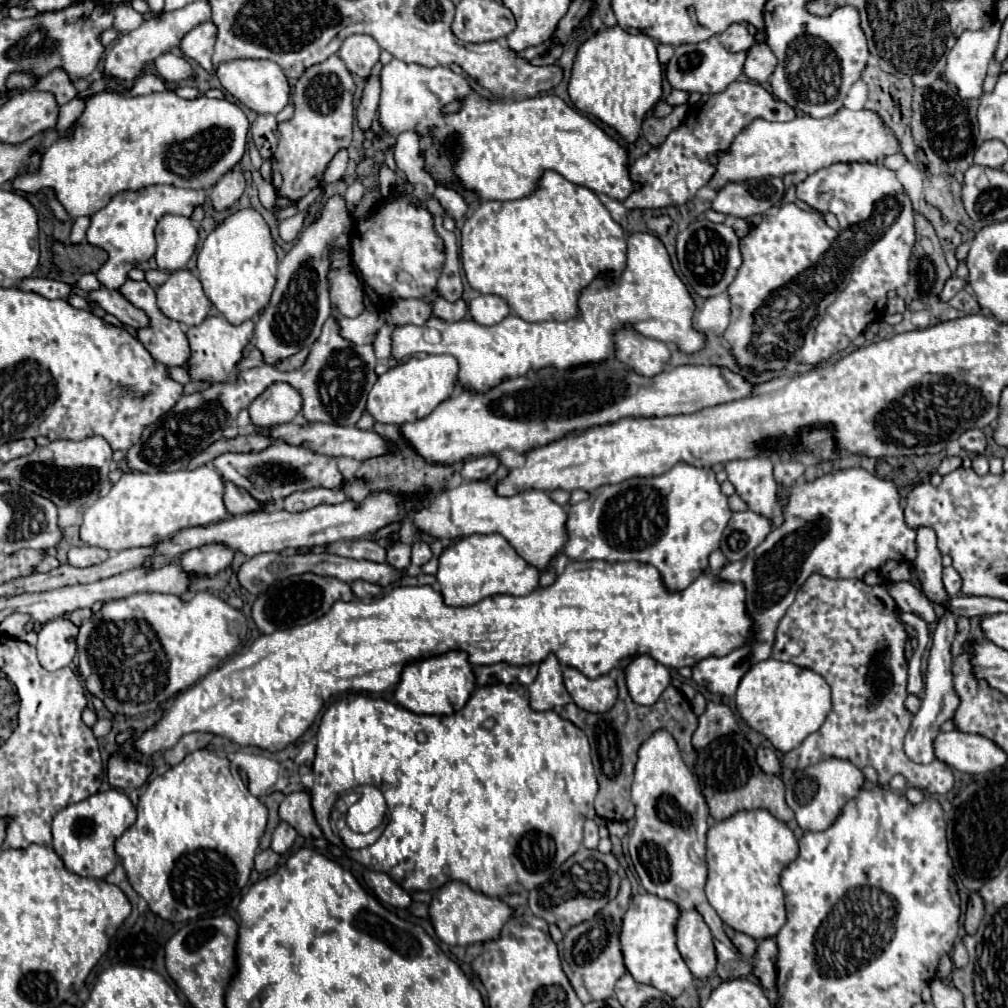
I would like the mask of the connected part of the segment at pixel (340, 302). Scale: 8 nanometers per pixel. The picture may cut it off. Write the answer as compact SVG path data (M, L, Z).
M349 267L331 269L327 281L329 281L331 303L333 307L337 307L337 311L341 311L343 317L361 315L361 311L365 311L363 287L353 269Z

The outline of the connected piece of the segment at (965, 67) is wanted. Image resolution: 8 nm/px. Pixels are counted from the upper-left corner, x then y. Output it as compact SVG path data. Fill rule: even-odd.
M995 21L995 23L991 23L987 29L963 31L961 37L957 39L955 47L947 53L945 79L947 79L949 85L957 87L957 93L959 93L963 99L981 97L981 93L983 93L983 79L985 79L985 75L987 75L989 61L993 59L993 53L995 53L995 47L997 47L999 29L1001 29L1001 23Z

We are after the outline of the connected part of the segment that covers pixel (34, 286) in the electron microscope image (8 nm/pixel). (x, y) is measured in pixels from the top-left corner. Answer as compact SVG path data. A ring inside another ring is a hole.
M29 277L21 283L23 291L33 291L33 293L39 293L43 295L45 299L63 299L69 295L71 287L67 283L61 283L61 281L53 281L53 279L39 279L39 277Z

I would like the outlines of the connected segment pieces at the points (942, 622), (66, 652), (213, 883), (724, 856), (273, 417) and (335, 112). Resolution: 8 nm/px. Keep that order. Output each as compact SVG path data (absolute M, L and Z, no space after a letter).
M947 611L945 617L941 617L937 621L937 631L933 635L933 649L929 655L929 667L927 667L927 683L925 683L925 693L921 699L921 709L913 715L911 719L911 727L905 735L905 755L913 761L913 763L931 763L935 761L933 755L933 739L935 735L941 731L943 723L949 721L959 705L959 699L953 691L953 681L951 681L951 643L955 637L957 625L955 625L955 617Z
M65 617L51 619L41 627L37 641L37 655L39 663L47 671L57 671L73 661L77 653L77 643L75 643L77 631L79 629Z
M199 749L199 751L189 753L179 765L173 765L165 775L155 777L147 785L145 793L139 797L139 803L137 803L137 821L133 823L133 827L129 827L129 831L125 831L125 835L121 835L117 839L115 851L121 859L121 865L129 877L131 887L147 901L149 909L153 913L157 913L159 917L163 917L167 921L187 921L187 919L201 917L205 913L207 915L223 915L223 911L215 911L215 909L221 909L229 897L239 895L241 889L247 885L251 869L253 869L253 857L257 853L259 839L265 833L265 825L267 825L267 807L257 797L253 797L238 775L232 774L229 760L225 757L217 757L215 753L211 753L207 749Z
M767 809L737 811L735 815L715 821L707 831L707 883L705 893L711 907L717 911L721 921L735 931L741 931L755 941L775 937L785 925L785 897L779 885L779 873L797 857L797 839L793 831Z
M273 383L249 405L251 423L261 429L291 423L299 411L301 411L301 397L287 383Z
M337 55L309 67L297 79L291 95L295 113L289 121L279 123L279 147L271 157L273 185L279 195L291 201L307 195L321 183L325 167L337 155L337 151L349 147L353 125L353 91L353 77Z

